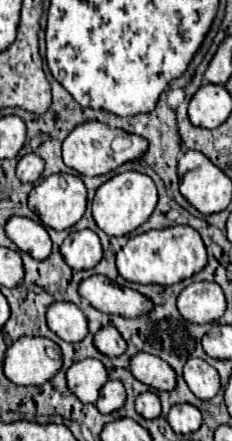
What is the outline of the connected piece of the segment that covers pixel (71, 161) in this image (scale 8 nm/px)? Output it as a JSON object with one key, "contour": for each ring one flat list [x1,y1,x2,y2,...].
{"contour":[[87,121,77,125,63,141,63,161,67,167,81,175,105,175,127,161,137,161,147,151,147,141,139,135,129,135,121,129,113,129,101,121]]}

